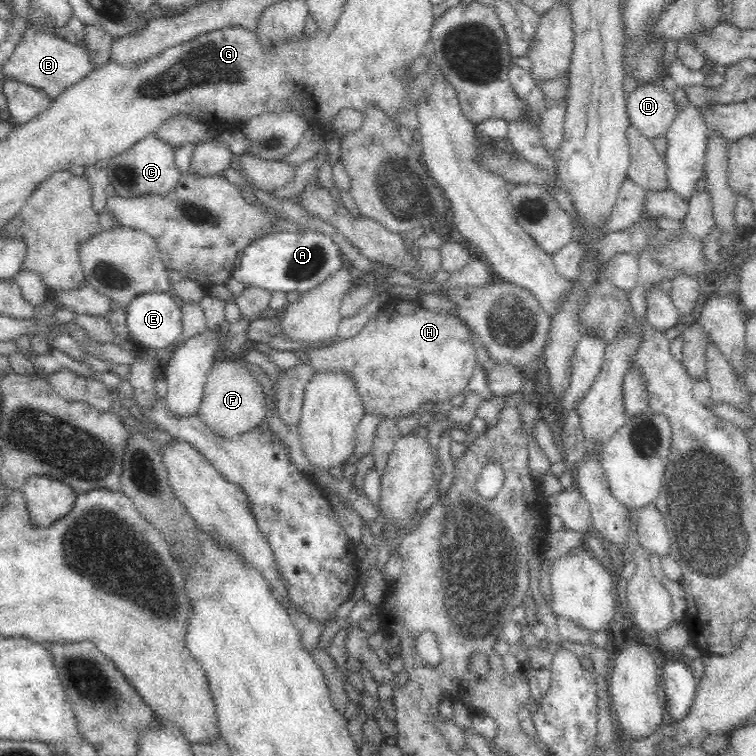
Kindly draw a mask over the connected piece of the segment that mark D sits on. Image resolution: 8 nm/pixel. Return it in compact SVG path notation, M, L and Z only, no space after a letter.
M661 82L638 85L627 95L629 124L650 139L665 136L678 110Z

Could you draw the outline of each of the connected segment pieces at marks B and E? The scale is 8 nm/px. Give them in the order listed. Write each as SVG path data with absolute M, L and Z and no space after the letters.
M28 26L14 52L2 63L1 71L2 79L9 78L23 82L43 90L48 97L55 99L94 70L91 70L90 55L82 46L72 44L54 34L36 32Z
M148 292L134 298L124 306L124 309L130 339L135 344L157 351L160 348L172 348L179 343L179 336L182 334L183 314L171 294Z

